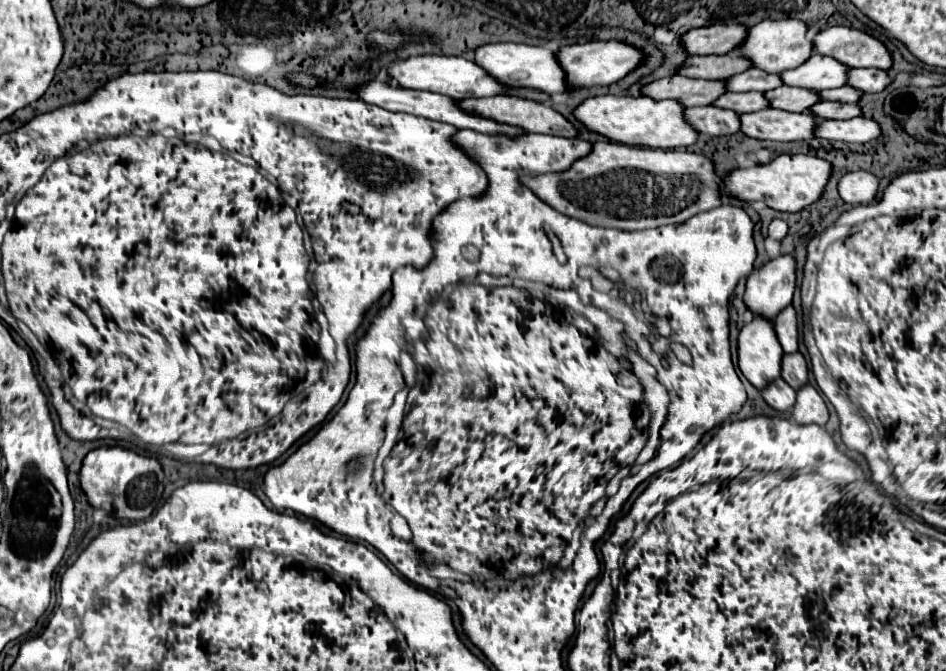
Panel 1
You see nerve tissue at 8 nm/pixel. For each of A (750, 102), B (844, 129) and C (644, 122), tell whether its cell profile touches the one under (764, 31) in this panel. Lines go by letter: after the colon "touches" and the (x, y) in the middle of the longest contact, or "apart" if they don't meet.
A: apart
B: apart
C: apart

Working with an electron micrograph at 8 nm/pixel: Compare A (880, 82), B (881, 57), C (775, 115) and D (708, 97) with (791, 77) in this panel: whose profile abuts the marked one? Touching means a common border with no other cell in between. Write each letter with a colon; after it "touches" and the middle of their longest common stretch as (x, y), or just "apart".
A: touches (846, 75)
B: touches (832, 58)
C: apart
D: apart

